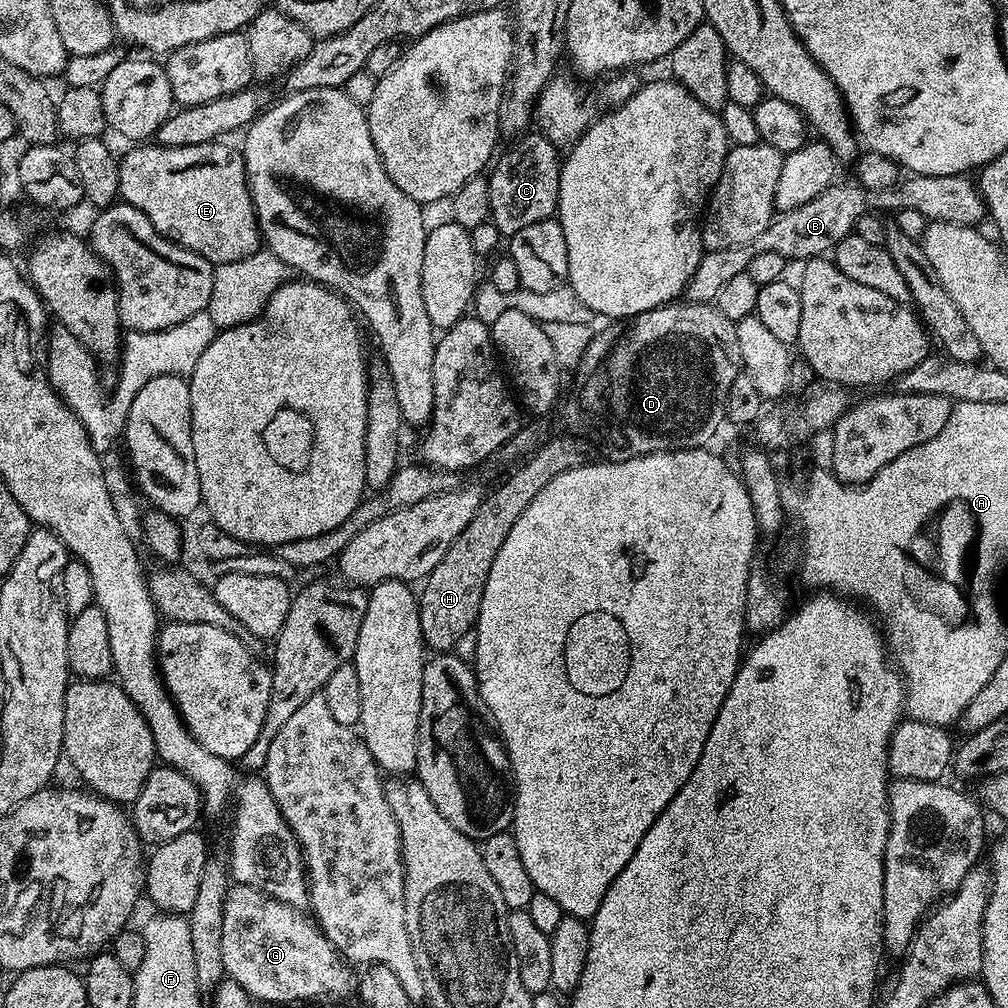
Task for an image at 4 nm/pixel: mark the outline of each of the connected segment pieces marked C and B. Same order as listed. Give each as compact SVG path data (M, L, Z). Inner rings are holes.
M524 134L513 144L516 145L500 161L497 159L491 165L486 176L490 192L490 219L493 226L500 232L501 237L504 238L511 238L518 230L524 229L525 226L531 226L533 222L542 222L555 217L557 215L556 203L560 193L560 166L562 160L559 155L556 157L557 149L549 144L548 139L539 134Z
M834 182L822 194L818 194L818 197L812 198L810 202L802 206L795 207L794 210L779 213L770 226L758 234L754 242L738 247L727 247L726 250L705 251L700 257L697 270L685 288L685 299L689 303L715 301L723 284L727 283L727 279L747 271L750 260L755 254L773 251L774 254L782 254L789 261L802 262L806 259L815 259L829 253L838 241L851 235L851 227L856 224L863 213L883 212L882 210L897 212L912 207L912 204L900 204L900 196L892 196L892 191L896 186L886 190L870 190L852 182L840 183Z

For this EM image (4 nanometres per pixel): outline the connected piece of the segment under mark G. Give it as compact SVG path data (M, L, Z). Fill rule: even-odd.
M233 883L225 894L225 909L222 910L222 961L227 979L238 982L238 986L242 986L242 990L246 990L253 1001L265 1000L268 1004L292 1004L295 1000L312 1000L315 996L328 996L331 992L340 996L351 988L353 991L358 980L354 972L352 976L349 961L304 915L301 909L278 902L273 896L259 892L249 884Z

